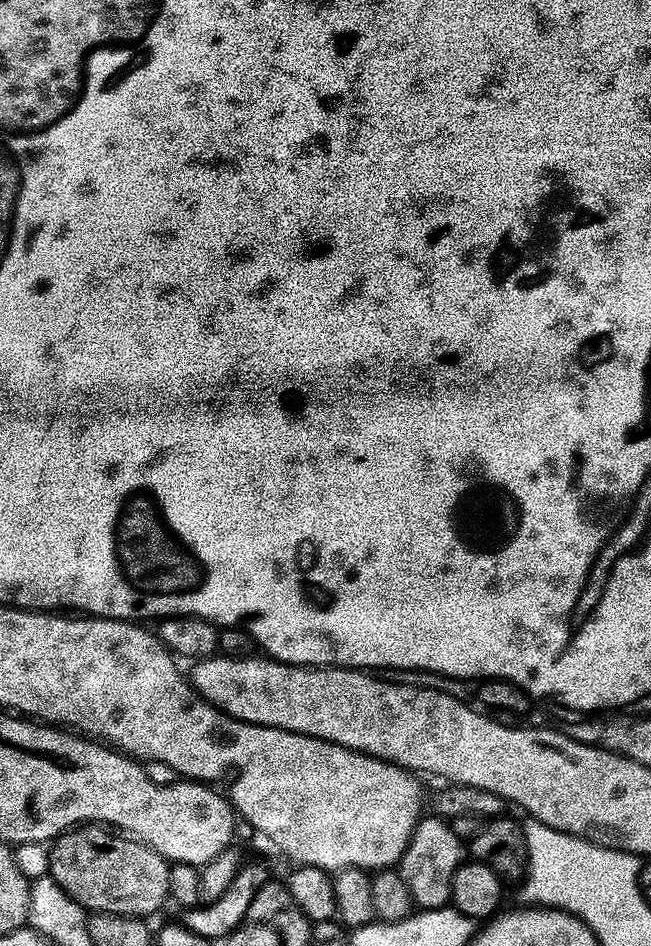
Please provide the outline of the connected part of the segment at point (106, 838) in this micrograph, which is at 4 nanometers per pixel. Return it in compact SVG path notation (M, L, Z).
M77 826L67 832L60 833L55 840L50 844L50 875L56 880L58 886L65 891L70 898L77 901L85 910L91 910L92 912L113 912L119 916L139 916L141 918L149 918L160 907L163 906L164 900L169 899L168 894L168 869L170 867L169 861L165 860L163 856L160 856L157 852L149 846L149 844L142 844L135 838L129 838L124 834L117 834L115 831L109 830L104 826Z

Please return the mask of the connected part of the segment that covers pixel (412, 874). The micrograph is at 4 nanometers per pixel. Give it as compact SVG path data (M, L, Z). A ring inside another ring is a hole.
M431 814L416 823L410 842L402 854L398 871L417 909L443 908L452 898L452 879L466 860L465 841L454 834L451 823Z

